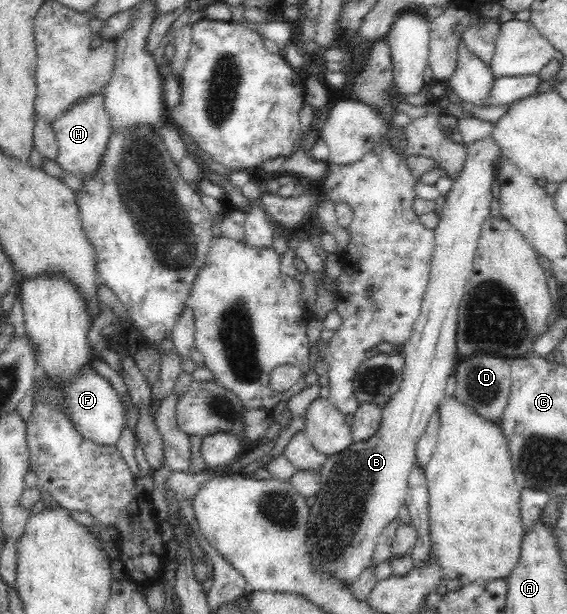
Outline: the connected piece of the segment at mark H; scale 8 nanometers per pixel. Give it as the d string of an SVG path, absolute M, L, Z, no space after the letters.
M104 92L87 94L79 98L52 123L58 144L58 154L55 160L64 170L75 174L79 179L94 174L109 141L109 135L112 133L109 114L105 110L103 101Z

